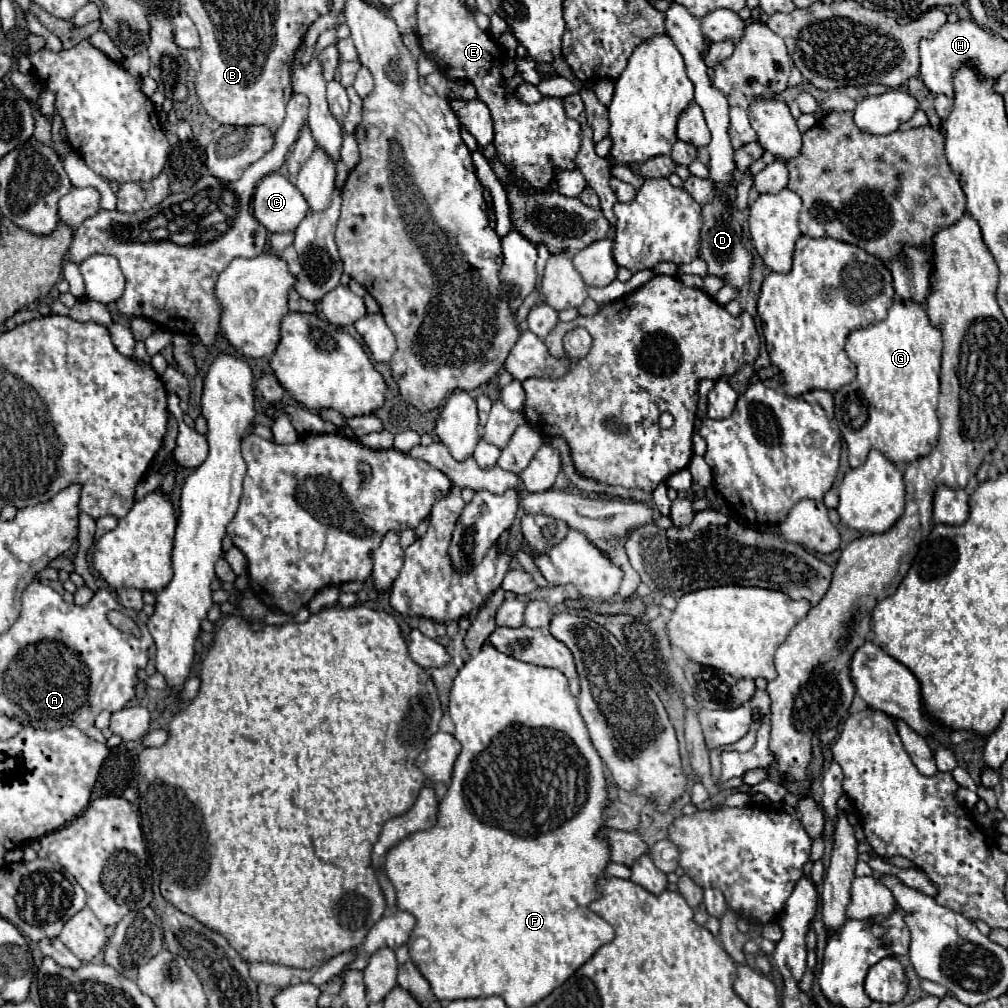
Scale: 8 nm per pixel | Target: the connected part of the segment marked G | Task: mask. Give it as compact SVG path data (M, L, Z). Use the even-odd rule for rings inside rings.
M895 298L883 322L853 330L847 336L845 350L857 366L857 378L835 392L835 420L849 446L851 468L861 466L871 448L881 450L897 464L925 456L939 436L935 410L941 366L941 330L931 324L925 306Z

